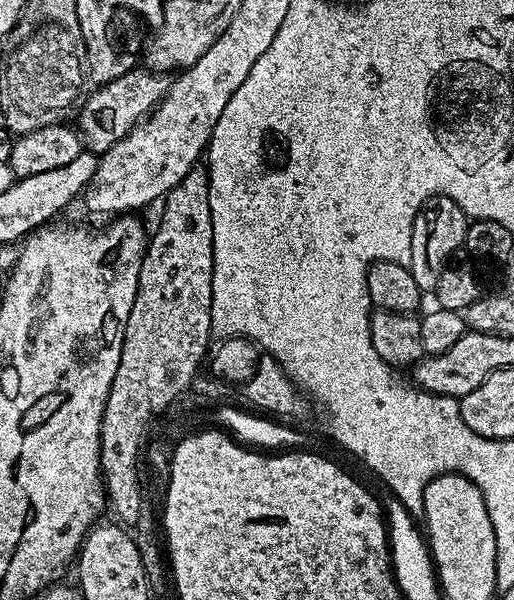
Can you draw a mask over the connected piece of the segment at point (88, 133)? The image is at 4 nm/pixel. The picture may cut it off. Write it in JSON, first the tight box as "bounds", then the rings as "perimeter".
{"bounds":[76,66,167,154],"perimeter":[[[146,66],[136,67],[128,74],[120,74],[120,78],[112,82],[97,85],[76,121],[85,147],[95,154],[101,154],[116,146],[116,142],[123,140],[139,122],[157,108],[165,99],[167,89],[167,77]]]}

